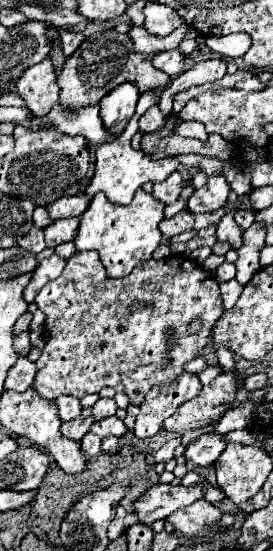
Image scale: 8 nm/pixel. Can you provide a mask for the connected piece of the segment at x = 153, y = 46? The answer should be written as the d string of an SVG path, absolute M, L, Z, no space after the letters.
M180 25L168 37L154 37L144 27L132 27L130 29L130 37L134 41L136 53L158 53L158 51L178 49L180 41L186 37L188 31L190 31L188 25Z

